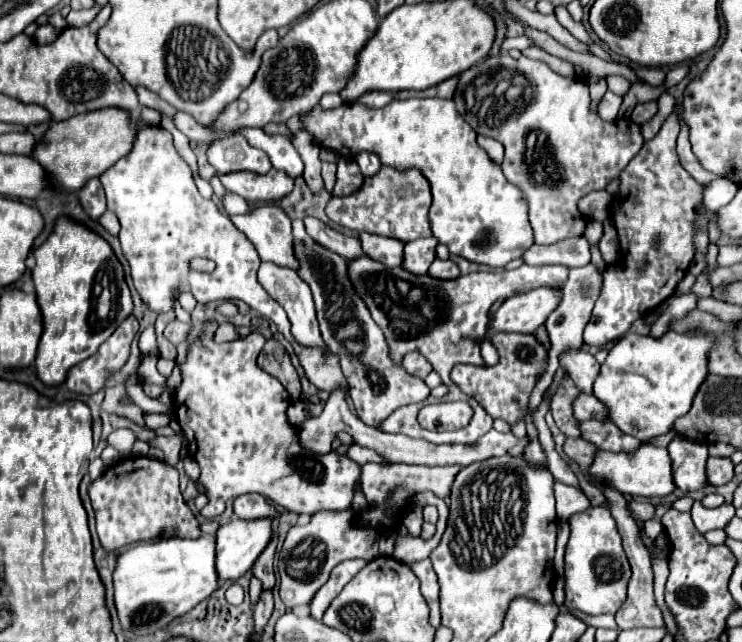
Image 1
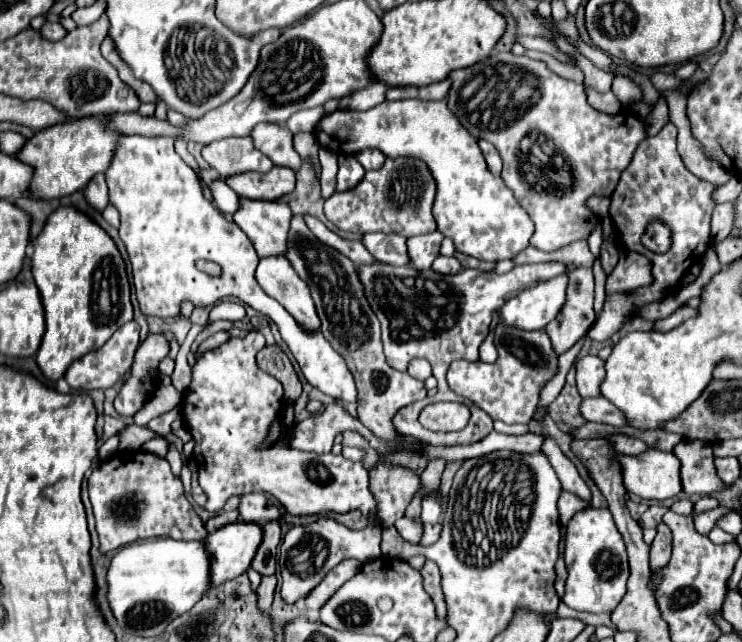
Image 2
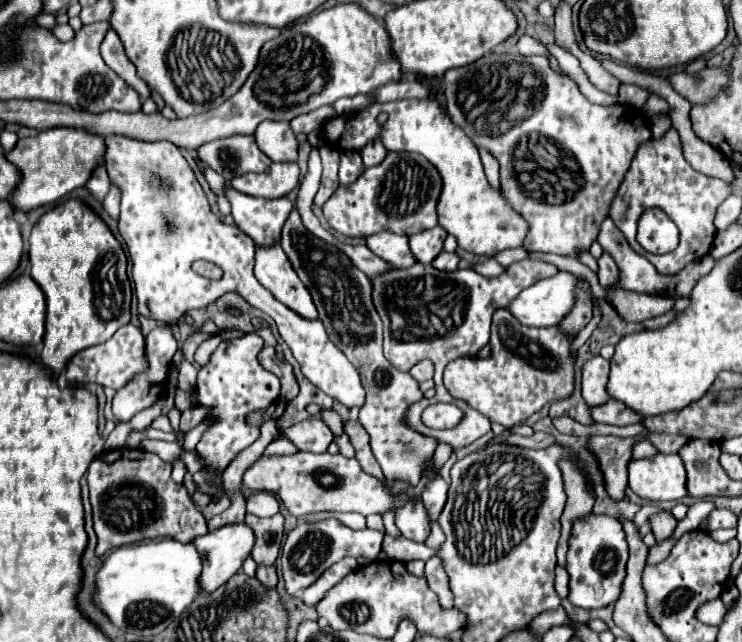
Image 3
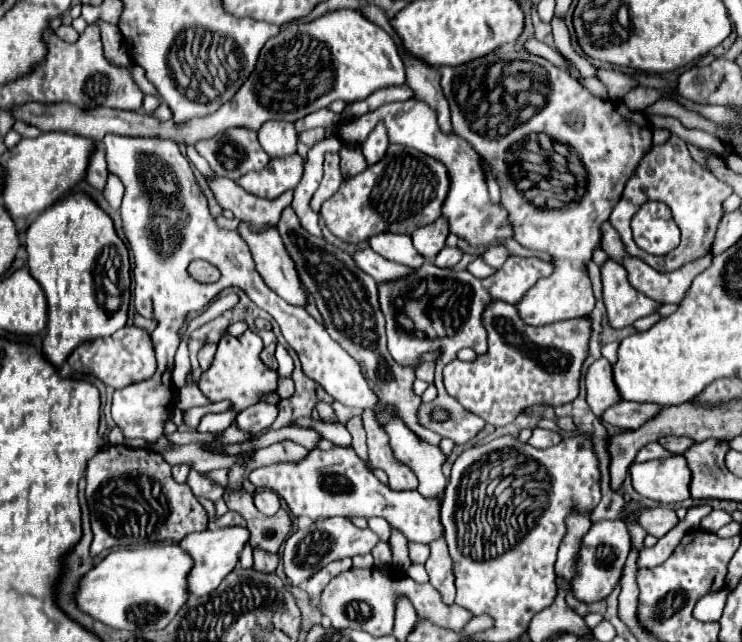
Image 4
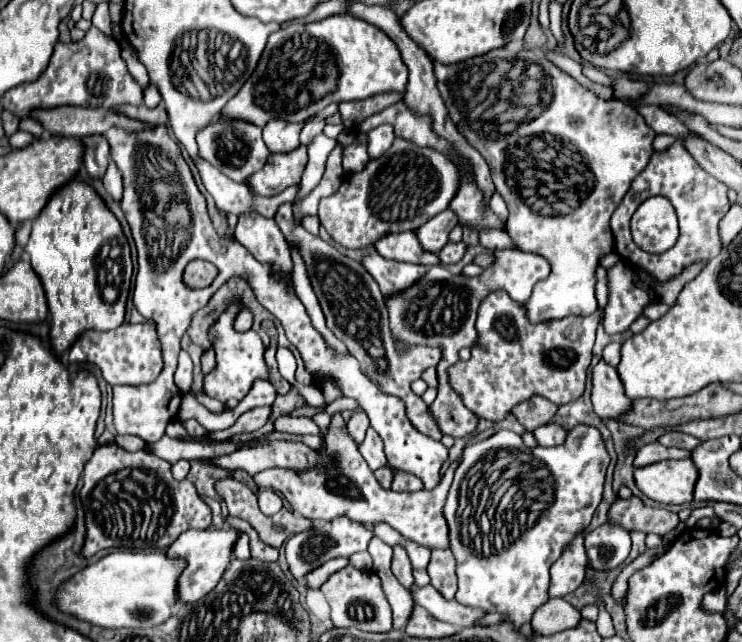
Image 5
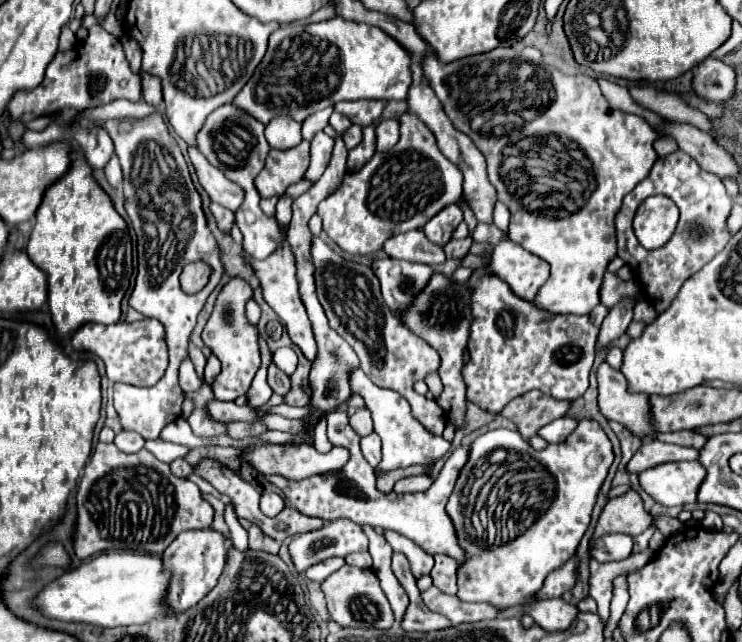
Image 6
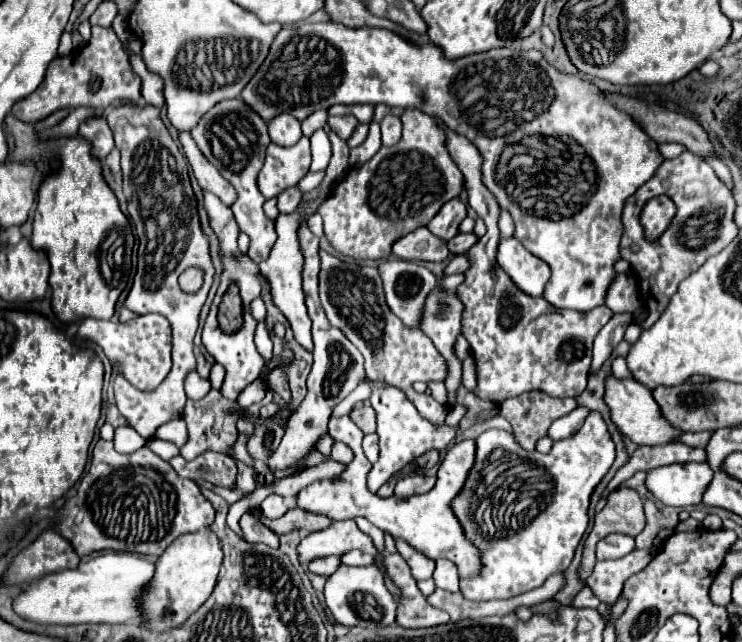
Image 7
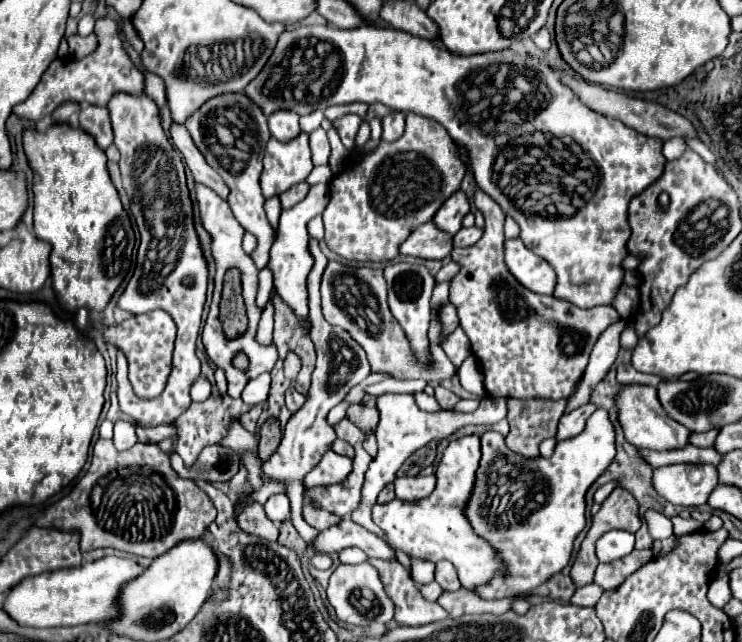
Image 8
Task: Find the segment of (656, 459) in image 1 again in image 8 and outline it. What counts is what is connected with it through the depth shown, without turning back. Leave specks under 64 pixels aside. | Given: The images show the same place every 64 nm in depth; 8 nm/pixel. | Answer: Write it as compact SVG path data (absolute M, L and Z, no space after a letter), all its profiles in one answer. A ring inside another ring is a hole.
M672 464L652 472L654 490L674 506L706 504L716 482L718 472L712 464Z

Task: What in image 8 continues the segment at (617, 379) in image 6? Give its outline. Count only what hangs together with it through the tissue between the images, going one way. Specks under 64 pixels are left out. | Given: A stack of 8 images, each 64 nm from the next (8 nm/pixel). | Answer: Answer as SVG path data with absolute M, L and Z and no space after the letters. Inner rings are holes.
M624 384L614 396L618 408L618 422L624 430L624 436L636 448L650 448L650 450L672 450L684 448L688 444L690 430L678 422L672 422L670 416L664 412L654 386L642 384Z

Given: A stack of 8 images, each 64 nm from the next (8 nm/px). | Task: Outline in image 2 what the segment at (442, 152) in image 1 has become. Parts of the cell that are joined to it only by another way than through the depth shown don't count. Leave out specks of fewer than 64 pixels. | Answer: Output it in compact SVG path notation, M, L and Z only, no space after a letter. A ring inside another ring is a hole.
M396 100L396 102L382 102L380 106L372 108L372 110L366 110L366 112L358 112L358 110L336 110L336 112L330 112L326 116L322 116L322 120L316 124L314 128L314 136L318 140L318 144L326 150L334 150L336 154L358 154L360 150L366 150L366 148L376 148L380 150L384 156L388 158L418 158L418 160L424 160L424 164L428 166L428 170L432 172L432 178L436 180L436 198L434 198L434 206L432 206L432 214L434 214L434 220L436 220L436 230L442 232L446 238L450 238L454 242L454 248L466 256L474 256L478 260L484 260L484 262L500 262L500 260L510 260L512 256L516 256L518 252L522 252L528 244L530 244L530 236L534 232L534 224L530 220L530 216L524 212L524 208L518 204L518 200L512 196L512 190L506 188L504 180L500 176L494 176L488 166L486 166L486 160L482 156L482 150L476 142L476 138L460 124L460 120L456 120L456 114L448 108L446 100Z

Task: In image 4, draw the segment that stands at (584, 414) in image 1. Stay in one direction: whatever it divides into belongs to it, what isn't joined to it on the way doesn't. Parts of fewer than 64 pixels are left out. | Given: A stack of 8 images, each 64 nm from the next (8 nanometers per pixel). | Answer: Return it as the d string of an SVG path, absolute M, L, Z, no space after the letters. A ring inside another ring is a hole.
M622 400L622 402L612 404L610 408L606 408L600 418L604 422L616 426L616 428L636 430L646 420L656 416L658 412L660 412L660 406L654 406L654 404L636 404L636 402L624 402Z

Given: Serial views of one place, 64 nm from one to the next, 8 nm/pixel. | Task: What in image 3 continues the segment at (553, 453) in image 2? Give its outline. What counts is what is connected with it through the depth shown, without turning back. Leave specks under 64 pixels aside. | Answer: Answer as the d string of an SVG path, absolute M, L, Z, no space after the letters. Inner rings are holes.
M562 458L558 462L560 470L562 470L562 478L564 478L564 490L568 496L564 514L560 518L562 522L562 536L558 540L558 564L566 566L566 552L568 552L568 538L570 538L570 526L572 520L578 516L584 516L588 512L592 512L592 504L594 504L594 496L588 490L586 478L582 476L582 472L566 458Z

